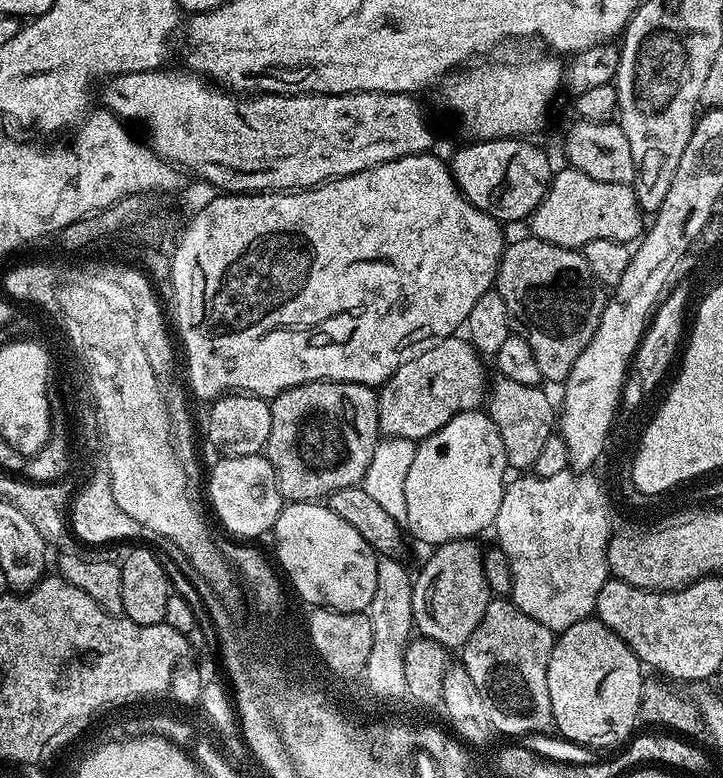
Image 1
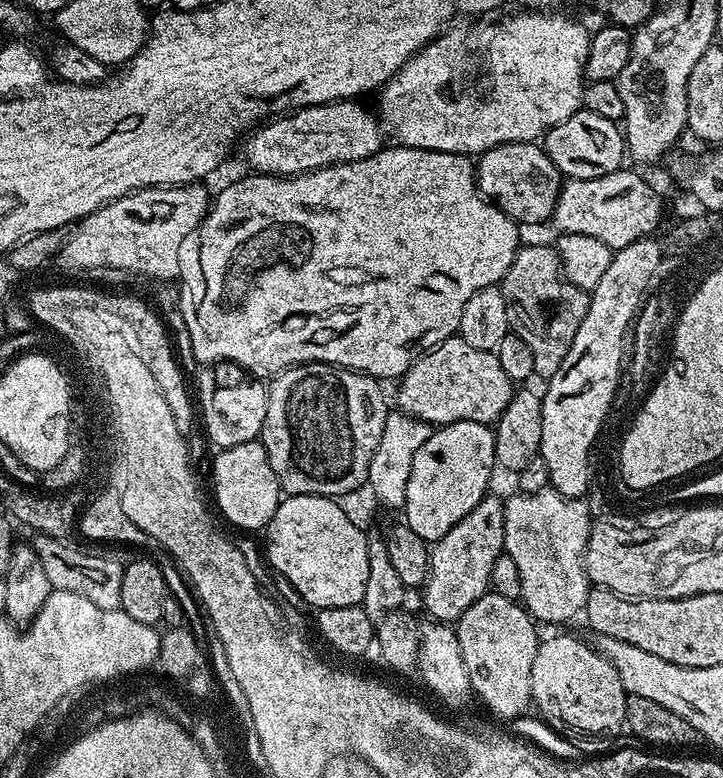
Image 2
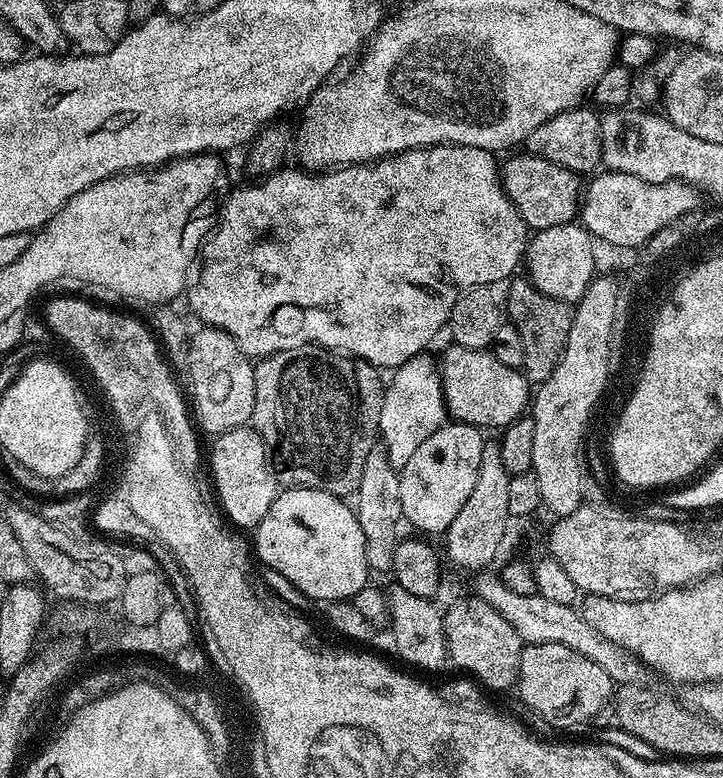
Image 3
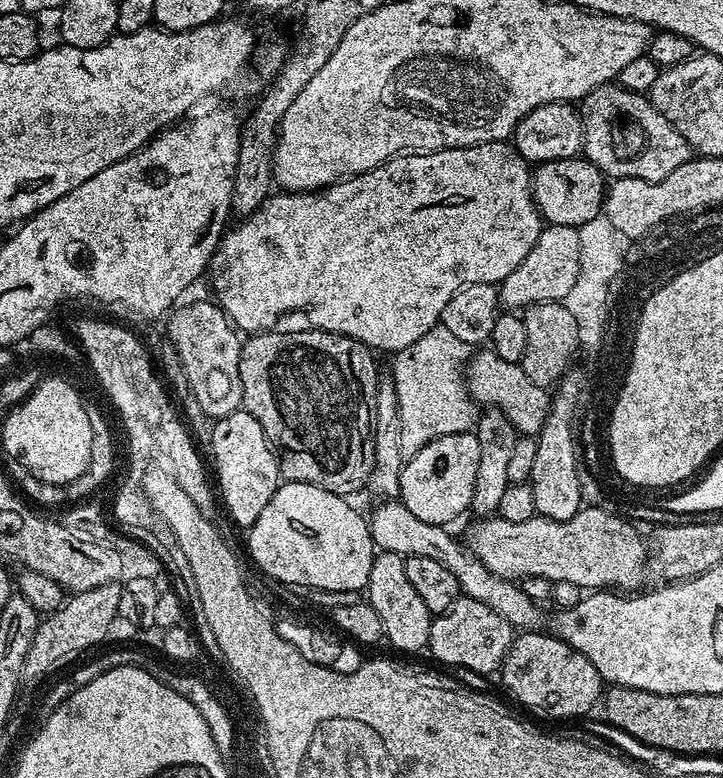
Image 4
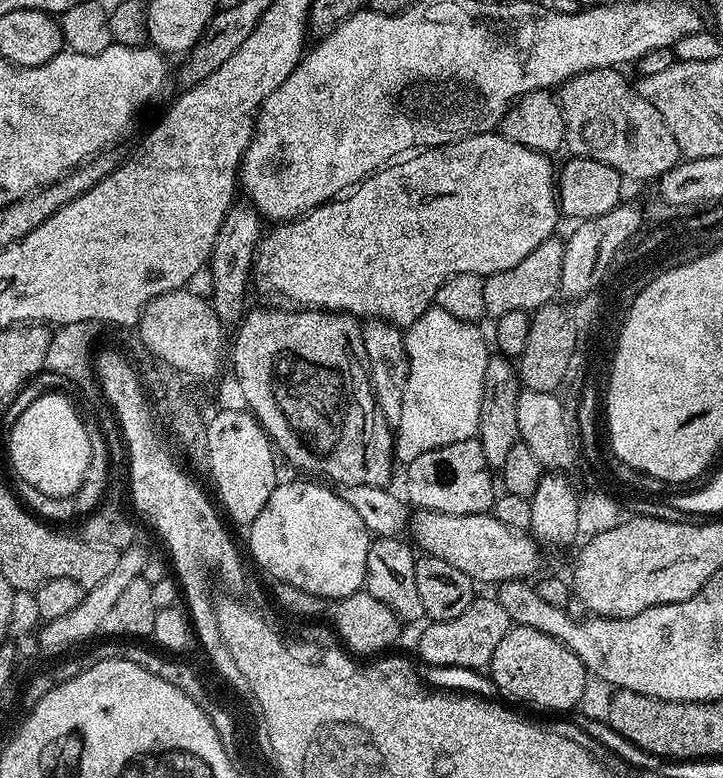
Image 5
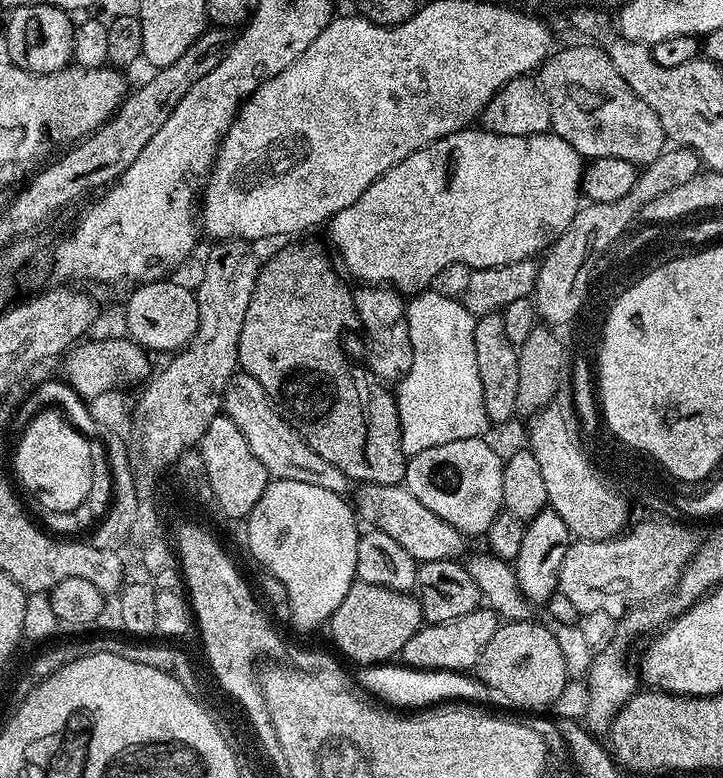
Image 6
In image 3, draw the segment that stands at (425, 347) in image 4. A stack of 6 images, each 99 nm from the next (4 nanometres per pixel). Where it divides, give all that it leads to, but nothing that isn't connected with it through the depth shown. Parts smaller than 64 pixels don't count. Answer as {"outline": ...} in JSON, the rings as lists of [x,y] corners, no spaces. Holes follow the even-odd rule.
{"outline":[[[421,354],[410,358],[401,368],[395,369],[391,373],[392,381],[387,381],[384,388],[384,400],[382,401],[382,410],[380,411],[380,423],[378,425],[378,436],[382,441],[382,446],[388,452],[388,460],[398,470],[410,462],[410,457],[414,455],[414,450],[430,438],[449,419],[448,408],[444,404],[444,391],[440,381],[440,369],[435,359],[431,360],[428,354]]]}

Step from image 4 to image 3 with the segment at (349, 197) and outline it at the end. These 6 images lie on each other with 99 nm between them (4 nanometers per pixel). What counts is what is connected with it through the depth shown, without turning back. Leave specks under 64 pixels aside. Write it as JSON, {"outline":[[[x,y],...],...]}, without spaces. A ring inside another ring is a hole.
{"outline":[[[437,144],[434,148],[412,148],[409,152],[398,152],[395,156],[386,156],[382,160],[369,162],[367,164],[350,164],[342,168],[329,171],[327,174],[313,174],[307,170],[295,170],[296,172],[288,172],[289,170],[281,170],[273,172],[270,176],[265,176],[259,182],[248,182],[245,188],[233,187],[228,195],[224,198],[224,205],[220,208],[220,214],[216,222],[214,231],[209,235],[206,243],[202,248],[202,259],[200,264],[200,285],[189,291],[188,304],[192,307],[192,312],[198,319],[204,320],[205,325],[220,328],[224,332],[229,332],[235,338],[237,346],[244,351],[245,356],[249,358],[263,358],[272,356],[275,352],[281,352],[287,348],[300,348],[303,344],[315,344],[321,348],[330,348],[333,352],[345,353],[357,361],[363,362],[365,365],[371,366],[377,370],[395,370],[401,368],[407,360],[421,355],[425,351],[424,348],[436,335],[441,331],[445,331],[450,314],[454,310],[454,302],[458,302],[462,290],[469,288],[479,288],[481,286],[493,286],[499,280],[507,281],[513,275],[512,271],[516,267],[521,267],[522,261],[525,259],[528,251],[528,242],[530,239],[530,229],[525,224],[524,219],[518,214],[518,210],[514,206],[514,202],[510,202],[510,198],[504,192],[504,185],[501,177],[498,175],[498,160],[491,152],[482,150],[481,148],[471,148],[470,146],[462,146],[461,144]]]}

